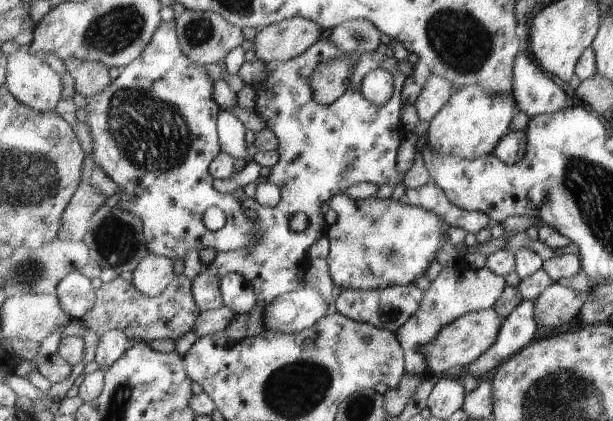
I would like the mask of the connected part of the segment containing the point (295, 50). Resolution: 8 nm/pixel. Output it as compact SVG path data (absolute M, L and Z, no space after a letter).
M303 17L288 18L257 31L253 50L263 62L287 62L309 50L322 31L322 26L315 21Z

